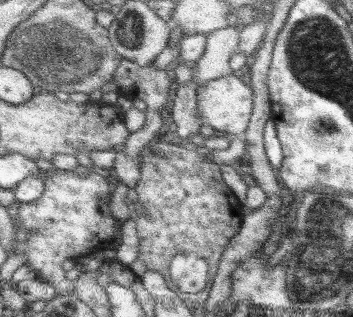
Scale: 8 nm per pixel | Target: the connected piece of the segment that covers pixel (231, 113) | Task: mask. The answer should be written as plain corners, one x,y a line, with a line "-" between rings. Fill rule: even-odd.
234,73
213,79
205,83
196,93
196,107
200,117
217,132
225,131
232,136
242,136
247,129
253,107
253,91
243,82
240,73

